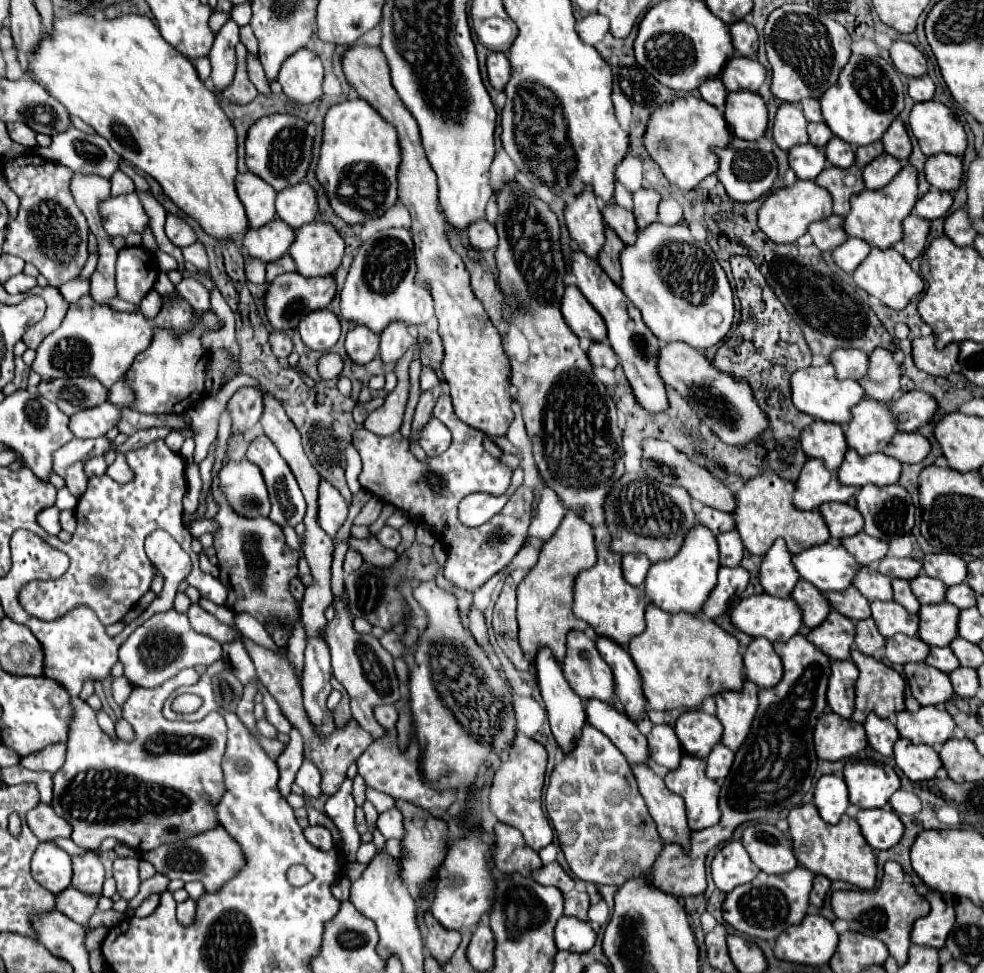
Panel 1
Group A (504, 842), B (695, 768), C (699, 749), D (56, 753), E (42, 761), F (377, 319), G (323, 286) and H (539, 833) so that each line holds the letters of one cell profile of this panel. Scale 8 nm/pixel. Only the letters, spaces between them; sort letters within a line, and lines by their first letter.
A
B
C
D E
F
G
H

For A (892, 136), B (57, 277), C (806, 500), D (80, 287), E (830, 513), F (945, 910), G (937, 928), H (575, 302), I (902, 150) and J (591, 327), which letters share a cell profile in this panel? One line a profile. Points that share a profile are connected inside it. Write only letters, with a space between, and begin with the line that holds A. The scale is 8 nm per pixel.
A I
B
C
D
E
F G
H J

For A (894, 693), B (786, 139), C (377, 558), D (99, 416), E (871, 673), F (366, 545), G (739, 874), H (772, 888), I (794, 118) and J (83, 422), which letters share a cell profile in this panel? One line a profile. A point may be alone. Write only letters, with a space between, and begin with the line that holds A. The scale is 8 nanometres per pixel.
A E
B I
C F
D J
G
H

